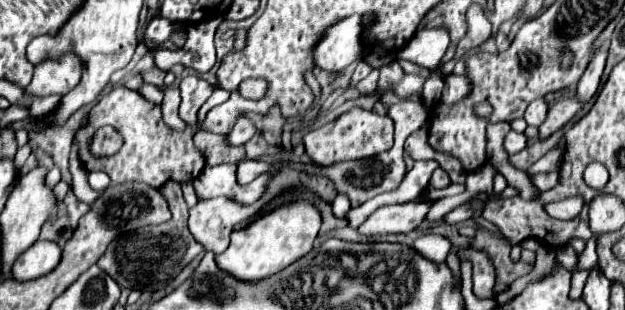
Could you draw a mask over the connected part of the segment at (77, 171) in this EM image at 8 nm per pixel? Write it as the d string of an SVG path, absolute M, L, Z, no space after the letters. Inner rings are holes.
M73 143L73 151L71 151L71 175L73 175L73 193L79 201L91 205L95 199L99 199L101 193L93 191L87 183L87 171L81 167L79 159L77 159L77 145Z

